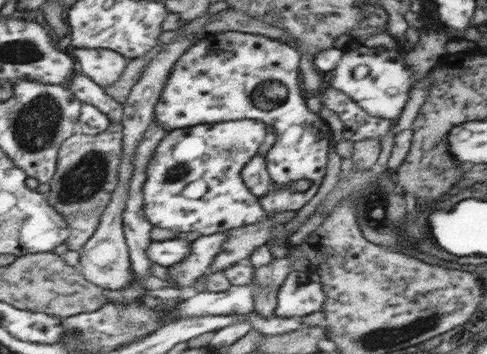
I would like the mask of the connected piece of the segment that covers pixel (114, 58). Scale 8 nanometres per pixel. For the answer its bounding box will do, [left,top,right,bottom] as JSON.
[72,49,129,87]

